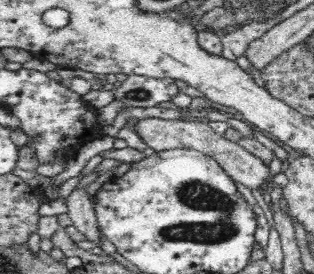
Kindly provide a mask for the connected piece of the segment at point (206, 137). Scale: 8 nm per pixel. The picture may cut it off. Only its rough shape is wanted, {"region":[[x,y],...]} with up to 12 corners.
{"region":[[142,119],[137,134],[156,152],[192,149],[235,183],[274,184],[270,166],[199,119]]}

